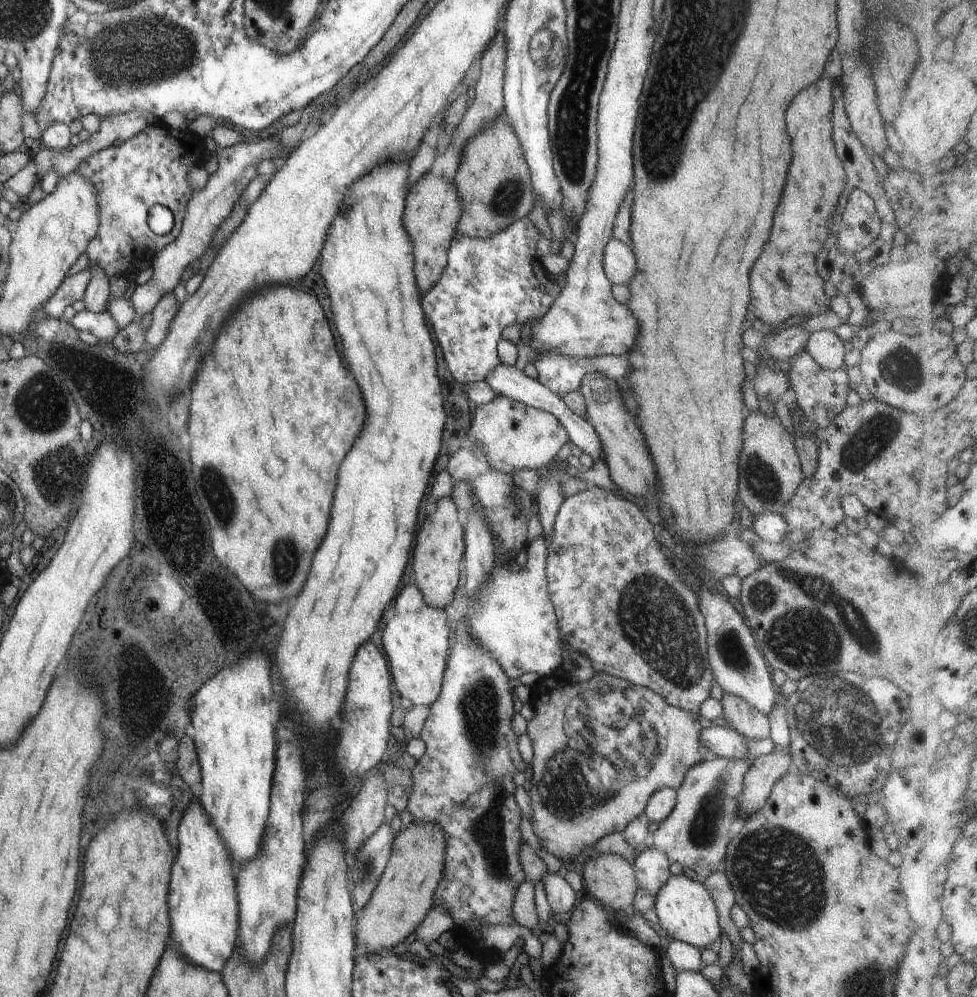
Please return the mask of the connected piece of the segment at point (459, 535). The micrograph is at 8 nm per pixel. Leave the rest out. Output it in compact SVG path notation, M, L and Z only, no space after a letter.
M439 497L436 500L435 511L431 512L425 522L421 524L414 541L412 582L422 594L425 604L432 607L443 607L455 602L453 590L457 586L459 574L459 560L464 553L464 527L460 512L456 504L448 497Z

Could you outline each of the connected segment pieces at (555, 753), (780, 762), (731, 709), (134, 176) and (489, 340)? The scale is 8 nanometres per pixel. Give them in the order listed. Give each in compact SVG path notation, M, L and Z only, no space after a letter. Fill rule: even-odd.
M593 673L591 678L577 683L570 682L567 678L540 678L530 687L529 704L533 706L534 716L526 722L526 732L532 742L532 759L530 767L532 775L526 788L531 804L531 828L536 834L537 840L541 840L541 847L549 854L553 854L562 863L566 863L581 853L586 847L594 845L602 836L609 833L622 831L625 825L638 814L644 812L647 799L655 792L655 789L668 786L677 790L683 780L685 771L696 762L709 758L708 750L698 740L702 727L696 719L696 715L685 712L667 704L661 695L651 692L648 688L639 687L625 679L618 679L608 674Z
M774 746L769 754L754 758L742 780L743 790L738 796L738 818L745 820L761 808L775 781L789 771L790 767L790 755L778 746Z
M723 693L720 702L722 716L731 724L730 728L743 737L762 739L770 733L768 716L760 713L747 701L731 693Z
M157 123L145 126L141 132L124 140L119 146L109 145L79 162L76 172L90 181L96 190L99 224L95 236L87 243L84 250L88 256L89 265L72 276L66 276L59 283L55 292L44 301L41 309L47 316L50 316L51 319L61 317L61 312L65 306L82 298L92 275L91 266L101 269L107 278L115 275L127 276L135 270L141 271L148 264L148 258L145 257L148 253L155 256L162 248L172 242L179 234L180 224L182 224L181 218L183 218L187 201L194 191L187 183L187 173L194 166L204 163L207 146L207 141L188 138L182 132L171 129L164 123ZM154 204L168 208L175 216L173 228L162 235L151 232L147 226L147 213Z
M522 216L484 239L455 233L450 240L445 266L437 282L427 292L423 292L421 308L441 347L446 368L459 384L483 381L487 372L499 364L496 344L501 330L514 323L522 326L524 322L529 322L530 326L534 325L549 310L550 304L562 289L552 281L535 256L538 234L541 234L539 229L526 216Z

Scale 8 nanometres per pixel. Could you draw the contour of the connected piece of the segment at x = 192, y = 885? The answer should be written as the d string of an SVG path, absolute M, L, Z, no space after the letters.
M191 802L187 806L183 818L179 820L177 840L179 840L177 842L179 852L171 866L171 882L169 882L169 896L167 896L169 926L171 926L171 936L169 936L171 942L167 942L167 948L179 950L185 956L185 960L189 960L191 964L219 972L235 950L238 929L238 900L232 858L200 802Z

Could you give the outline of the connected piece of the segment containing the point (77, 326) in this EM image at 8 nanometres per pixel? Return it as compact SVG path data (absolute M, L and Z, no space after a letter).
M83 309L80 312L76 312L69 319L69 322L72 330L90 332L100 342L111 343L117 332L115 319L108 311L92 313L87 309Z

